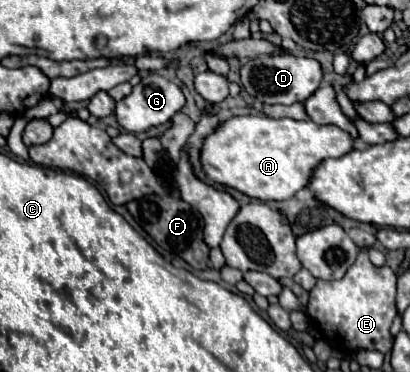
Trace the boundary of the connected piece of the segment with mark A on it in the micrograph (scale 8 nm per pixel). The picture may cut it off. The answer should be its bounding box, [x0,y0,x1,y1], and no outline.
[201,115,355,201]

